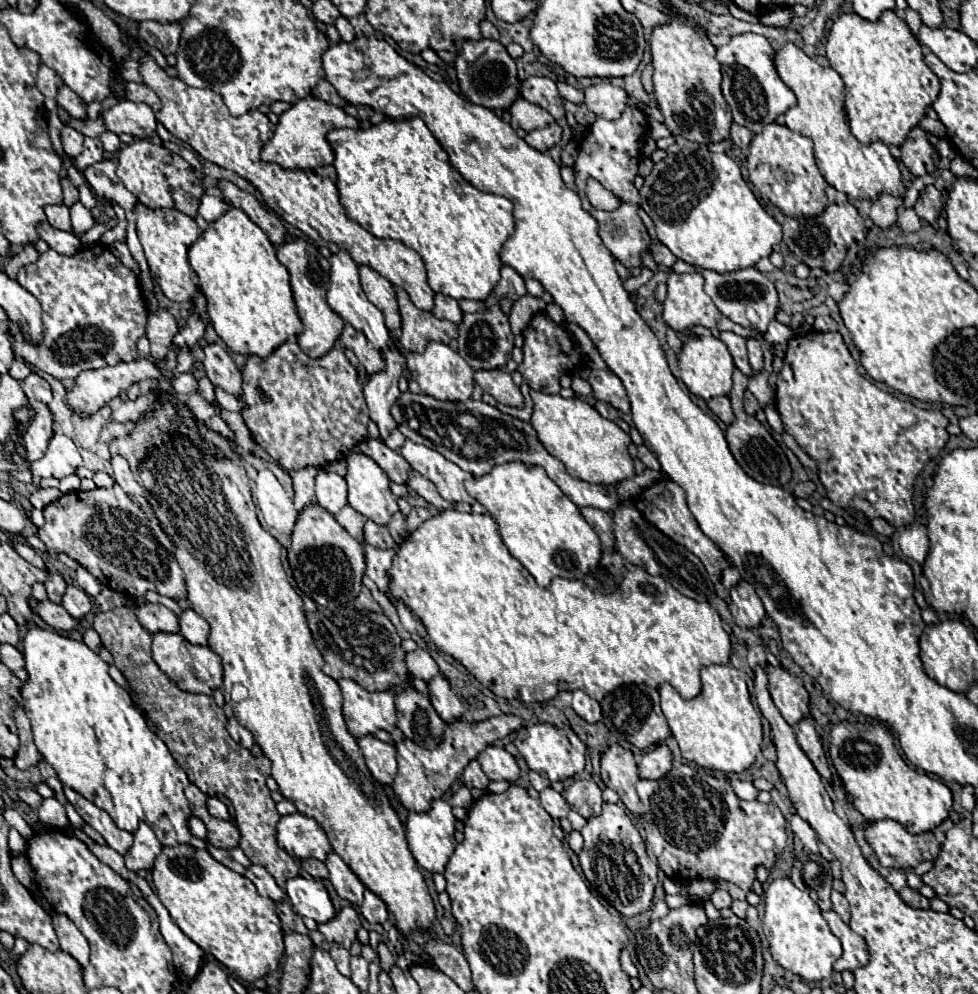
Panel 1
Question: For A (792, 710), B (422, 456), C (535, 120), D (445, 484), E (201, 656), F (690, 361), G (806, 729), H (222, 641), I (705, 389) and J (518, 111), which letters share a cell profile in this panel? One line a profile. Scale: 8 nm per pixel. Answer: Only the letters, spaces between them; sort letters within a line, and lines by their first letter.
A
B D
C J
E
F I
G
H

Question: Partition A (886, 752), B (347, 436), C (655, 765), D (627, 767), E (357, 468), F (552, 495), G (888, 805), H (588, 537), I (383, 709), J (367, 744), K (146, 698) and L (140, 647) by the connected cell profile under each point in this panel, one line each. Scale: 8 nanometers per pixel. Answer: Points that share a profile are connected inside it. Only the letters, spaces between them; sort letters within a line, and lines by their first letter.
A G
B
C
D
E
F H
I
J
K L

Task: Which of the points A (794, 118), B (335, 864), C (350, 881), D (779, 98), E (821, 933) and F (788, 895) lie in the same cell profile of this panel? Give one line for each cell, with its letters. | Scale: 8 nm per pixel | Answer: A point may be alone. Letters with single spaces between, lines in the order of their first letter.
A
B C
D
E F

